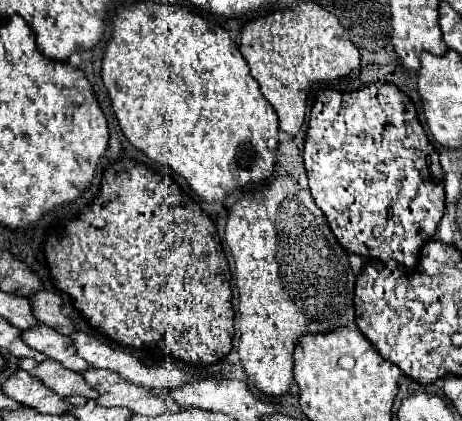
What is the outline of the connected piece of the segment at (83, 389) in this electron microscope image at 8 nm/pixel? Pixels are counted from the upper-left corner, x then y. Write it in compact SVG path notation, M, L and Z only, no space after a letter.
M22 358L18 362L18 368L28 372L30 376L36 376L46 388L54 390L58 396L86 396L86 398L96 398L96 390L86 386L86 382L80 378L78 372L66 370L60 362L46 358L44 362L36 362L32 358Z

